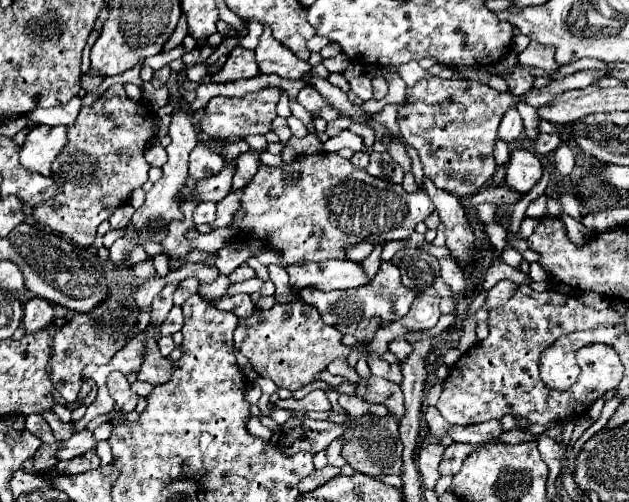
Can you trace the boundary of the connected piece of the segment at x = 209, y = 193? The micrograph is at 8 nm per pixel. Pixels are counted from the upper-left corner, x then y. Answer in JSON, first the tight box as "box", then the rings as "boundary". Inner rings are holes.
{"box":[182,167,234,201],"boundary":[[[224,167],[218,175],[214,175],[214,179],[202,179],[202,183],[196,183],[196,189],[190,191],[186,189],[186,195],[182,195],[184,199],[188,199],[190,195],[198,195],[202,201],[222,201],[232,185],[232,175],[234,171],[230,167]]]}

